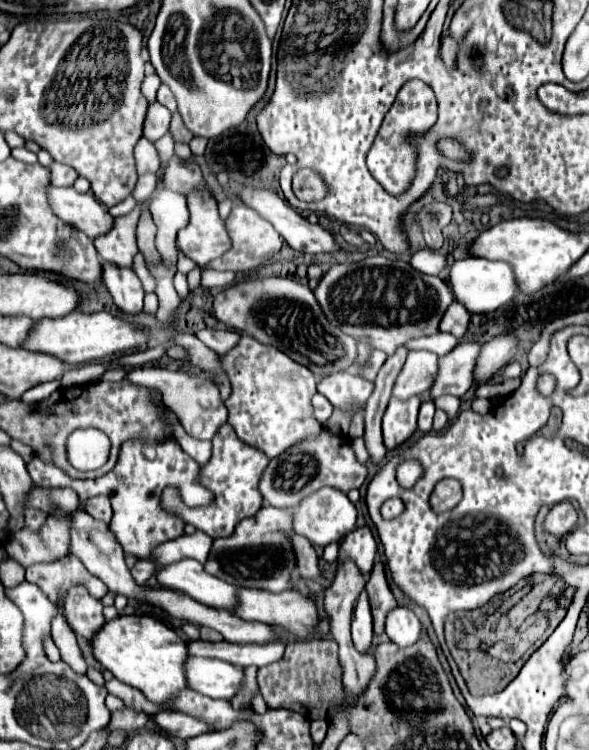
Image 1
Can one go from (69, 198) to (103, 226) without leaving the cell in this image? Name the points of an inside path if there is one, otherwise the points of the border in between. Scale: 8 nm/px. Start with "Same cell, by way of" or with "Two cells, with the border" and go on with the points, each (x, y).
Same cell, by way of (95, 214)

